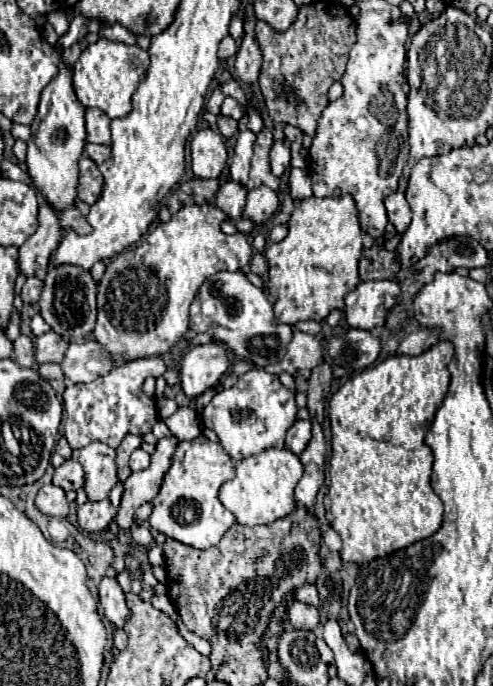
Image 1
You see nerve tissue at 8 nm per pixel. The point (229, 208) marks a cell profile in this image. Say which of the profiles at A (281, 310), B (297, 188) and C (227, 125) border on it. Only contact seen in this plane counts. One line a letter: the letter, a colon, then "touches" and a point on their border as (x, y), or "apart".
A: apart
B: apart
C: apart

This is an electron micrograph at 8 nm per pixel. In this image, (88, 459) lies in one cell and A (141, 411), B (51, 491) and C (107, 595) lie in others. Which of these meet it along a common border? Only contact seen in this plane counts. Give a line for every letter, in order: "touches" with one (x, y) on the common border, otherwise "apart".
A: touches (93, 442)
B: apart
C: apart

